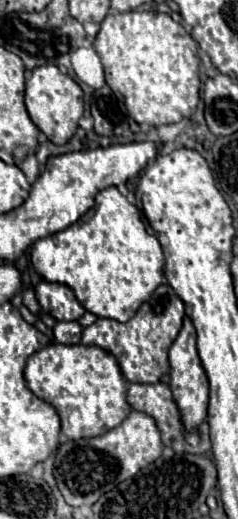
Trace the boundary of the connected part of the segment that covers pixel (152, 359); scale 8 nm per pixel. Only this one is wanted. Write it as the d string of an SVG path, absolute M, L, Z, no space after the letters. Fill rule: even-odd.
M164 282L156 288L152 298L140 306L134 318L130 318L126 324L98 318L94 324L84 328L82 332L82 344L94 344L110 354L116 356L120 370L128 382L140 382L140 384L154 384L158 382L168 370L168 348L172 346L174 338L178 336L182 328L184 318L184 302L180 296Z

